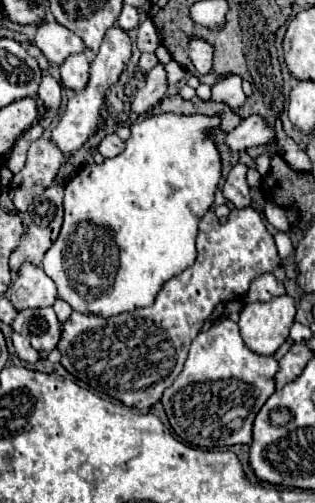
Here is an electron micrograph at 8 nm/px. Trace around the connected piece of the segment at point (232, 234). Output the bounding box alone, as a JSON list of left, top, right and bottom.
[59,206,279,408]

